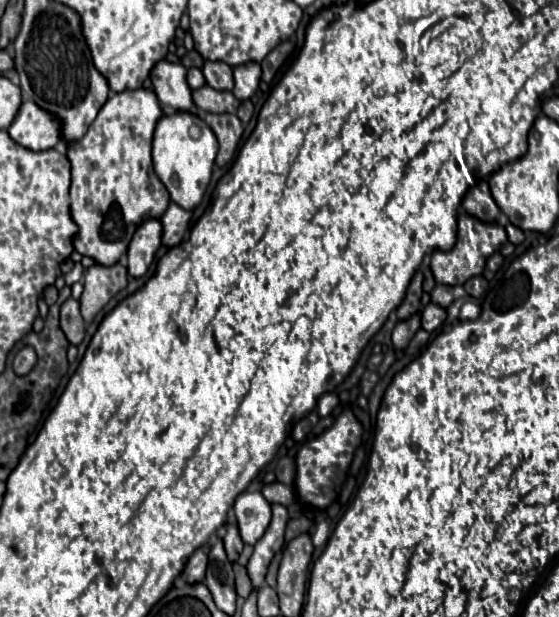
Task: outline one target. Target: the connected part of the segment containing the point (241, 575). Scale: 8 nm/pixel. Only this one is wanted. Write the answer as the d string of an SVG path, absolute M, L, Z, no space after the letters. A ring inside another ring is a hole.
M234 565L234 573L236 573L236 591L238 591L238 595L240 597L248 597L250 595L250 591L254 589L252 587L252 583L250 583L250 577L248 577L248 571L246 571L246 567L242 567L242 565Z

